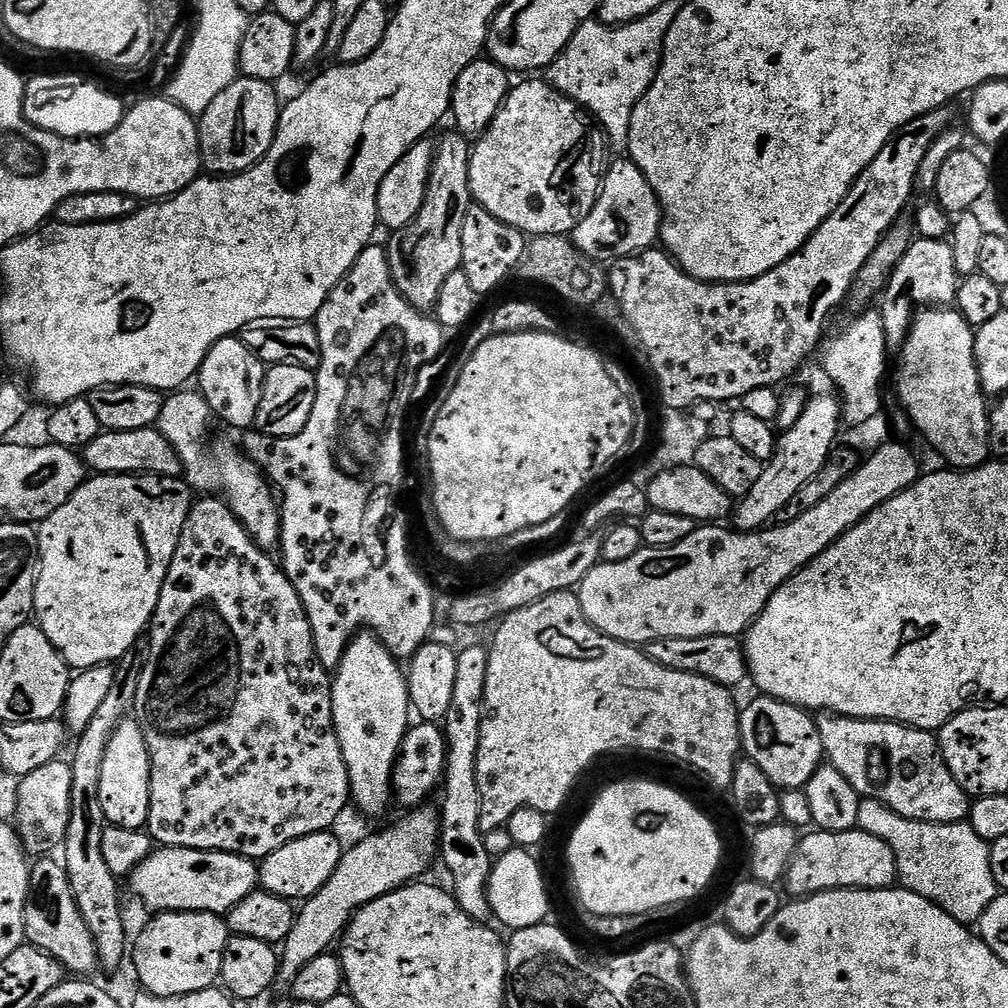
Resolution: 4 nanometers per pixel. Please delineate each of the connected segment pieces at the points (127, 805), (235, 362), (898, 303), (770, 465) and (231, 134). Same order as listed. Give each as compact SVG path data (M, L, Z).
M124 719L106 746L101 768L101 804L106 821L117 828L143 829L150 810L150 754L146 738L135 719Z
M228 336L206 354L198 373L198 391L217 421L225 420L232 428L248 430L255 425L258 406L262 402L265 371L264 361L244 345L243 339Z
M913 239L902 262L898 262L898 266L892 270L892 275L882 294L882 301L884 300L882 315L888 344L903 345L908 338L908 331L912 329L912 321L921 306L955 305L956 289L959 288L961 279L954 264L954 250L947 239Z
M835 395L816 396L809 399L798 422L787 428L779 437L776 453L763 465L758 481L746 496L741 497L732 514L735 529L740 532L755 532L763 529L775 519L786 502L794 498L798 486L806 483L806 478L814 478L818 470L828 461L828 455L837 447L836 435L842 429L842 405Z
M249 76L238 78L202 113L198 120L200 130L200 163L209 173L222 176L235 176L253 168L256 163L270 150L274 142L276 127L280 121L282 100L276 97L276 92L267 80L255 80Z

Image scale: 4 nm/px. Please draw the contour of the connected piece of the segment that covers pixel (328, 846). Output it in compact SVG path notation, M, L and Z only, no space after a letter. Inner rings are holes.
M331 831L315 832L306 838L298 838L274 850L274 854L264 857L258 864L259 887L289 902L303 902L318 894L318 890L322 890L322 886L330 882L330 874L338 870L338 862L345 854L345 849L340 848L339 838L332 835Z

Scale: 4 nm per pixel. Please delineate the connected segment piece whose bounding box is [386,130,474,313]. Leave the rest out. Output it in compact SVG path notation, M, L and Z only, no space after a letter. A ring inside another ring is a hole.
M449 131L449 136L444 136L434 148L432 158L432 177L428 180L428 193L424 199L422 210L413 218L405 228L399 229L392 241L387 241L388 265L390 274L406 302L414 306L419 312L431 313L438 302L438 294L450 274L461 271L462 268L462 222L466 218L466 210L474 207L472 191L470 190L470 158L472 149L467 136L459 132Z

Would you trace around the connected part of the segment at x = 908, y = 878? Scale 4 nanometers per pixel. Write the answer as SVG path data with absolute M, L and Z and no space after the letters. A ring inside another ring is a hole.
M864 798L858 806L858 828L859 831L864 831L861 833L865 837L886 842L890 850L894 850L896 875L907 891L934 902L934 906L946 910L946 914L950 914L950 918L954 918L958 923L965 926L975 925L990 906L990 902L996 900L998 889L994 882L994 870L990 870L990 844L989 841L978 838L978 834L974 834L971 824L931 824L911 820L890 810L890 806L886 806L881 800Z

